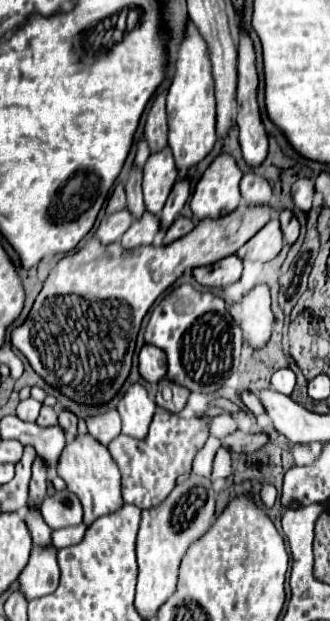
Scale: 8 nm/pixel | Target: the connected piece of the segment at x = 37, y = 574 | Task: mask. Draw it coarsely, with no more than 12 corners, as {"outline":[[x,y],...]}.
{"outline":[[33,548],[17,584],[25,600],[59,584],[57,548]]}

